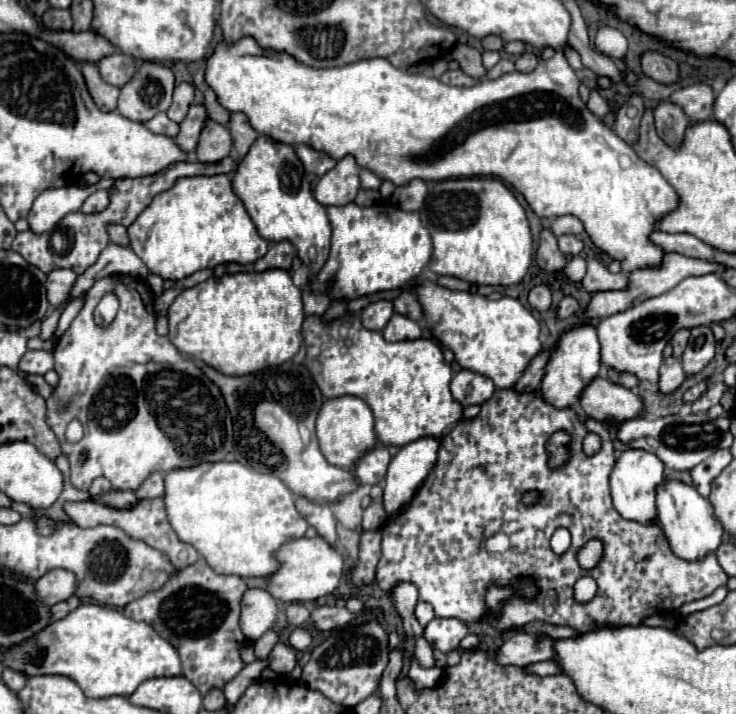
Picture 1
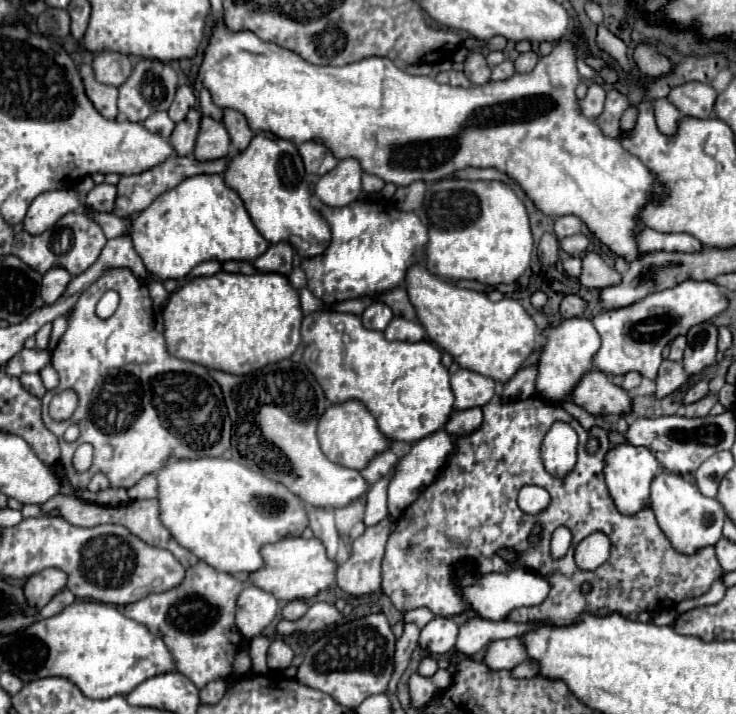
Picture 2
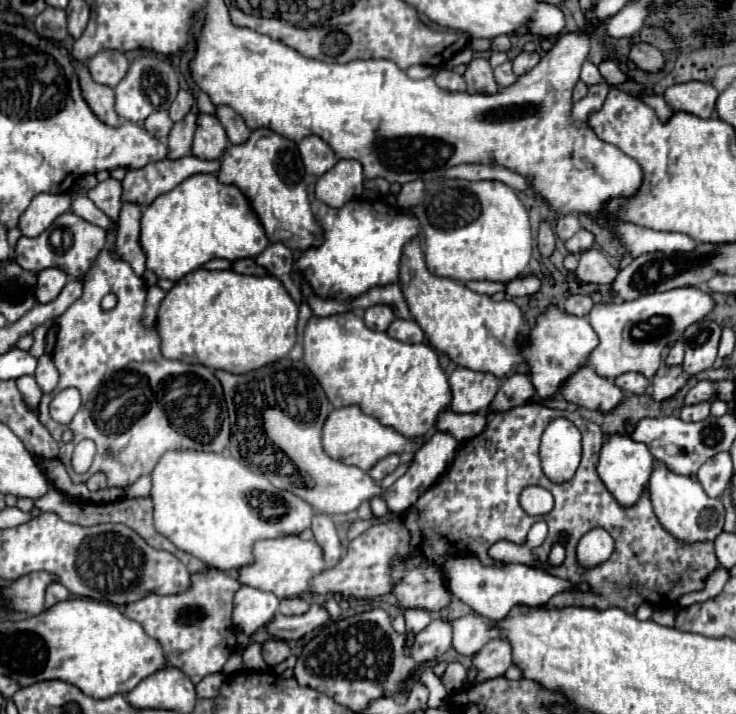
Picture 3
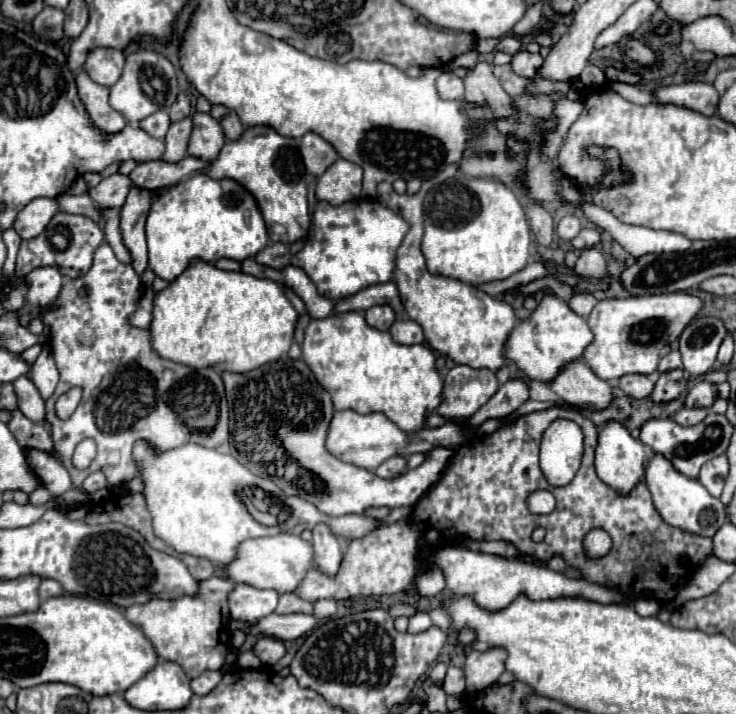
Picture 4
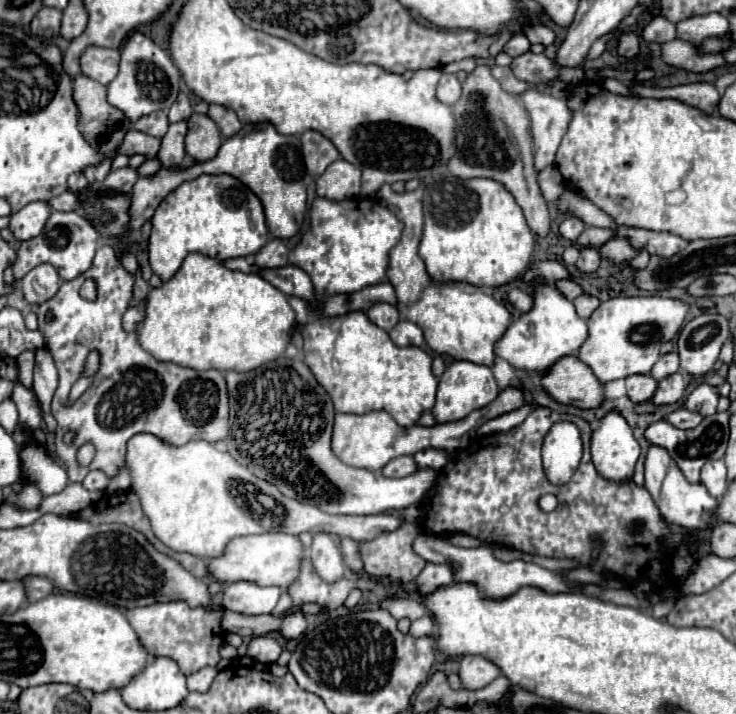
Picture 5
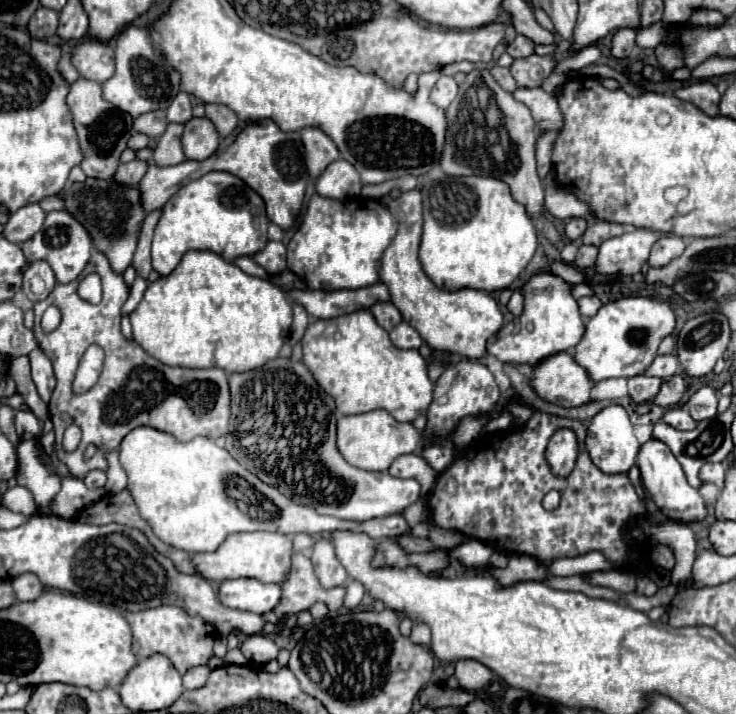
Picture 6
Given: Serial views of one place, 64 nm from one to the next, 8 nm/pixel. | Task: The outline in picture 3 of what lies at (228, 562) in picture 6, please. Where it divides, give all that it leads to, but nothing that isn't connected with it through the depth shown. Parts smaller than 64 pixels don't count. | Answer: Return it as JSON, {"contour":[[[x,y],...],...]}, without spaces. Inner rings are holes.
{"contour":[[[282,536],[272,540],[262,540],[254,544],[254,562],[250,566],[242,566],[238,570],[238,582],[274,592],[278,598],[292,598],[300,596],[308,590],[308,580],[324,570],[324,558],[322,550],[314,540],[302,540],[300,536]]]}

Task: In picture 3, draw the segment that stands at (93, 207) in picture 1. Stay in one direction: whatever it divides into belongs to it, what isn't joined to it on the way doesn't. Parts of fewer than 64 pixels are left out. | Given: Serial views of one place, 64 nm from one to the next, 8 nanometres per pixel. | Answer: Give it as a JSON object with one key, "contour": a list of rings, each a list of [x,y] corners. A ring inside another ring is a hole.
{"contour":[[[108,178],[100,182],[96,188],[88,190],[86,196],[112,220],[118,222],[118,212],[122,208],[122,182]]]}

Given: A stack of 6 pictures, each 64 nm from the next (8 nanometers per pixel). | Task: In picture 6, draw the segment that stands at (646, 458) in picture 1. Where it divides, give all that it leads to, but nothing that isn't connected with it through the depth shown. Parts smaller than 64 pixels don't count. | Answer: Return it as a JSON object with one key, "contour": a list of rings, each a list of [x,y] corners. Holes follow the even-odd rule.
{"contour":[[[612,404],[604,410],[600,410],[588,424],[586,432],[586,450],[592,458],[592,462],[604,472],[604,474],[624,474],[628,472],[634,462],[636,454],[640,450],[640,442],[634,436],[634,426],[626,414],[626,410],[618,404]]]}

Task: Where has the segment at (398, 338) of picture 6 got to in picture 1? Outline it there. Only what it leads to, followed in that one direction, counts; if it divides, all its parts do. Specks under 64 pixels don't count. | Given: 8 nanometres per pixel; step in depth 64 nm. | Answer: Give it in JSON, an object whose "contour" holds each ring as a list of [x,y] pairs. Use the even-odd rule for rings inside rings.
{"contour":[[[394,314],[390,318],[390,322],[386,324],[386,328],[382,330],[382,334],[384,334],[384,338],[388,342],[396,342],[396,340],[418,340],[422,336],[422,330],[420,330],[420,326],[414,320],[406,318],[402,314]]]}

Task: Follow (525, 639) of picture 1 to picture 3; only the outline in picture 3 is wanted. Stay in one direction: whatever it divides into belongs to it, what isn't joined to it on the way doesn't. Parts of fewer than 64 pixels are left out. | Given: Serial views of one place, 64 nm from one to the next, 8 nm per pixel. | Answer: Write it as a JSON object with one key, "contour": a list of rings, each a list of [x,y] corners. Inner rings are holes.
{"contour":[[[490,640],[472,658],[472,668],[476,670],[476,682],[502,676],[512,666],[512,648],[504,640]]]}

